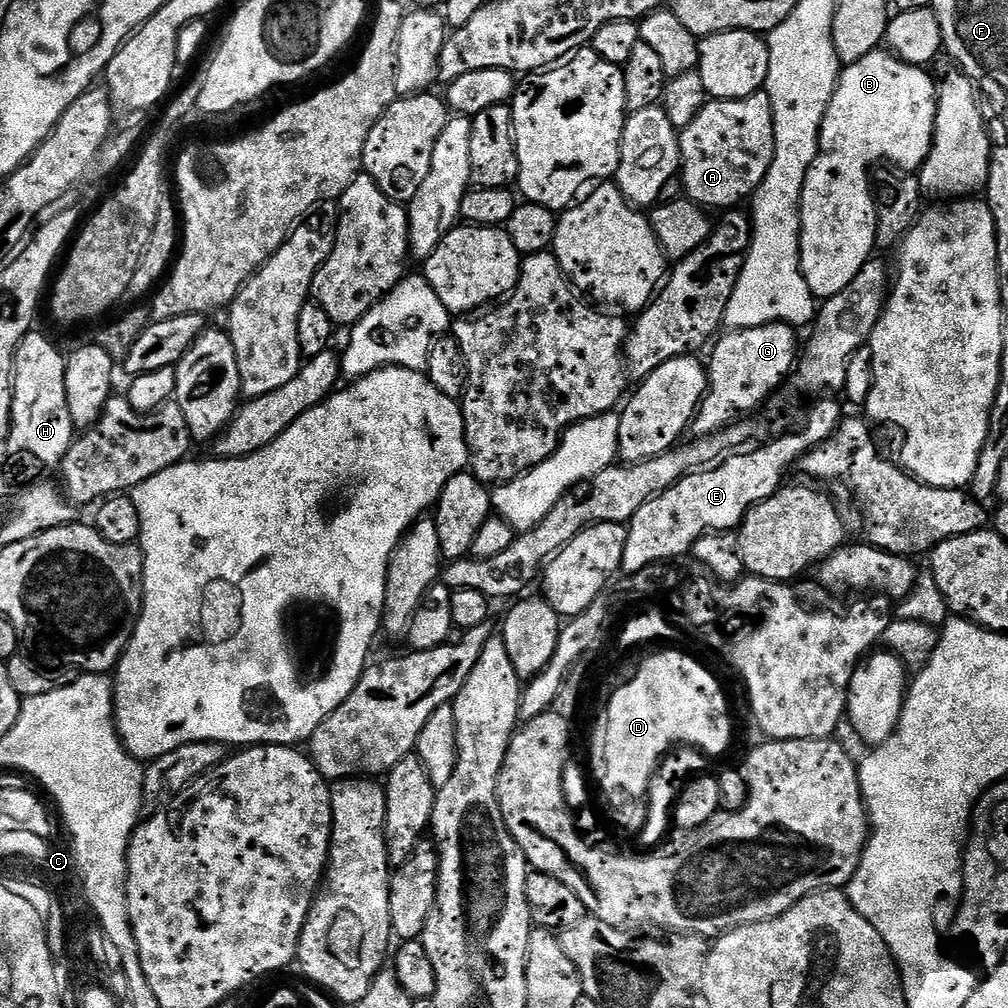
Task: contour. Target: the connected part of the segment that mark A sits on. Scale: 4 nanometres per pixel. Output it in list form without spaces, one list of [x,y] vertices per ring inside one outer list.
[[[761,90],[741,100],[713,100],[679,133],[680,170],[682,192],[687,199],[699,204],[705,210],[720,208],[732,210],[755,196],[756,187],[766,178],[770,162],[774,162],[774,110],[770,106],[768,93]]]

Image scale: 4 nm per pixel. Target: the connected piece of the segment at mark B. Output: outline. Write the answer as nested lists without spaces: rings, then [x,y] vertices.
[[[877,50],[866,54],[858,62],[847,65],[841,71],[840,81],[836,84],[834,98],[830,98],[830,106],[824,115],[824,121],[820,127],[820,152],[814,158],[810,170],[806,174],[806,186],[802,190],[802,202],[800,203],[800,269],[806,278],[806,286],[810,286],[813,296],[817,298],[827,298],[838,294],[838,290],[846,290],[850,282],[854,282],[854,274],[866,266],[866,262],[873,259],[874,249],[876,248],[876,202],[874,192],[868,189],[868,167],[876,164],[885,156],[892,164],[897,164],[900,168],[912,168],[919,170],[925,158],[932,149],[932,135],[936,129],[936,98],[938,95],[938,84],[934,79],[927,76],[923,67],[908,64],[899,56],[888,50]]]

